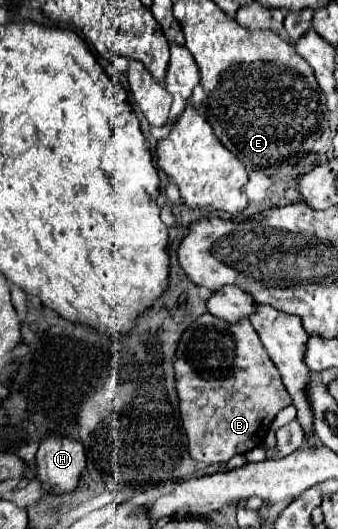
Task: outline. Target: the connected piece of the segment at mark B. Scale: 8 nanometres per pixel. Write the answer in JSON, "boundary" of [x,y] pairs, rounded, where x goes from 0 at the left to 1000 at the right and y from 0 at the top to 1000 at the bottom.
{"boundary":[[[595,594],[536,635],[518,665],[518,733],[530,749],[536,802],[553,817],[559,858],[583,873],[648,877],[672,873],[695,858],[725,858],[760,847],[814,790],[814,783],[861,764],[861,749],[843,737],[814,688],[796,681],[790,665],[772,658],[749,616],[731,601],[683,612],[672,605],[642,605],[630,594]]]}

